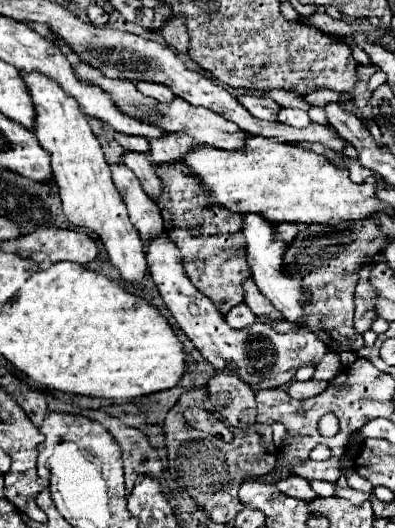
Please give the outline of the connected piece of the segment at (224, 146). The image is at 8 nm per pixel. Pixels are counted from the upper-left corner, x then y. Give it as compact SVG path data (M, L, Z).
M30 22L28 26L30 26L32 30L36 30L40 36L44 36L44 38L48 38L48 40L54 40L54 44L60 46L62 54L64 54L66 60L72 64L74 74L76 74L84 84L98 86L98 88L102 88L104 92L108 92L110 98L112 98L112 102L116 104L116 108L120 108L122 114L126 114L126 116L130 116L130 118L134 118L134 120L146 122L146 124L154 124L154 126L158 126L158 128L162 128L162 130L166 130L166 132L184 132L184 134L192 136L194 140L198 140L200 144L214 146L214 148L220 148L220 150L240 150L240 148L244 146L244 132L242 132L234 122L222 118L220 114L216 114L216 112L212 112L212 110L208 110L208 108L202 108L202 106L192 106L192 104L188 104L186 100L182 100L182 98L178 98L178 96L176 96L174 100L170 100L170 102L158 102L156 98L148 98L148 96L144 96L144 94L136 88L134 82L130 82L130 80L112 80L112 78L106 78L98 68L92 68L90 64L82 62L82 60L78 58L78 54L76 54L64 40L60 40L54 32L50 32L50 26L46 26L46 24L36 24L36 22Z

